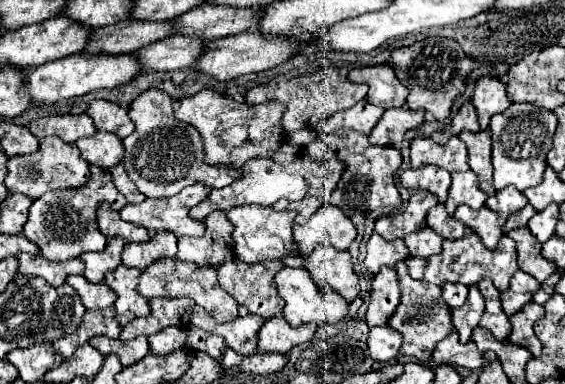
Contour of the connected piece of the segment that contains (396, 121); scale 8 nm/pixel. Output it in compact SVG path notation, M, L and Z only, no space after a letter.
M407 107L401 109L387 109L379 123L369 133L369 141L373 145L393 145L399 147L401 139L407 131L417 129L423 123L425 113L411 111Z

